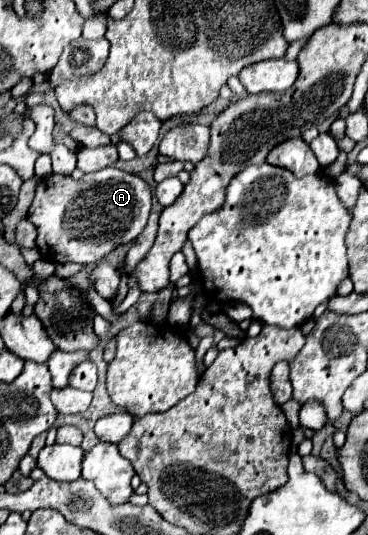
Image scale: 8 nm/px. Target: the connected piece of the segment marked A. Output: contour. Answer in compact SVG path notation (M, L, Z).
M107 167L81 181L69 175L49 175L37 185L27 219L37 227L37 249L53 263L97 263L119 245L129 245L145 229L153 193L149 185L133 173Z

